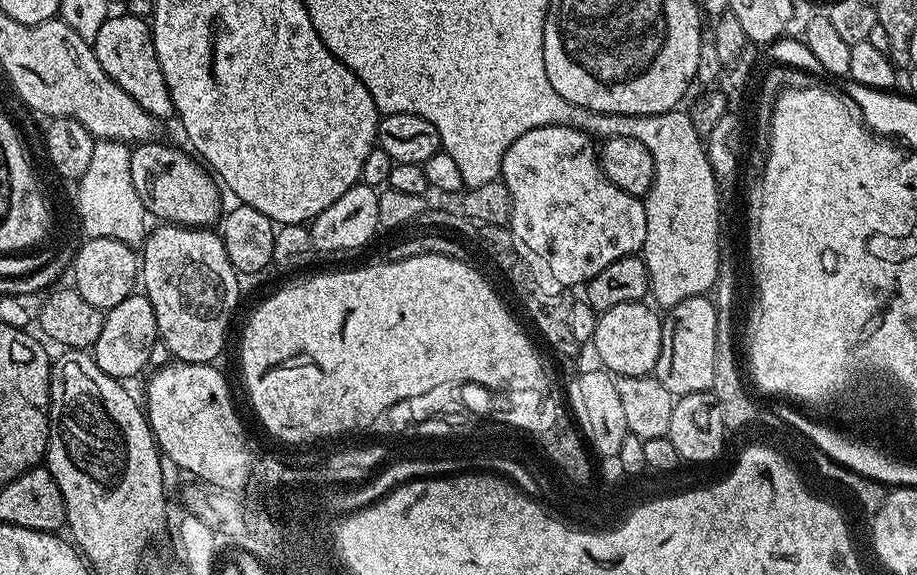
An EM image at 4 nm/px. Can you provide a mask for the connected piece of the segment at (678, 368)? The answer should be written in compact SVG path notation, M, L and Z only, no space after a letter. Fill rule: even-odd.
M707 295L686 297L684 301L669 307L660 321L662 326L662 350L658 350L655 378L670 390L674 398L686 394L711 392L714 386L714 358L716 357L716 306Z

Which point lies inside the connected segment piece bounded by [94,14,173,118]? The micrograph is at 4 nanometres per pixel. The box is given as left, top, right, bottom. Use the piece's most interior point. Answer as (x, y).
(124, 47)

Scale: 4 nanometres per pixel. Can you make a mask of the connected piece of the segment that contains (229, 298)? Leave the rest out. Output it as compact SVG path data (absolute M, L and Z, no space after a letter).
M165 222L158 227L161 228L153 227L144 238L139 279L143 295L148 297L150 306L154 306L159 343L167 346L169 357L181 364L212 364L224 348L228 323L240 300L241 277L232 269L230 258L226 258L219 231L211 227L184 227Z

